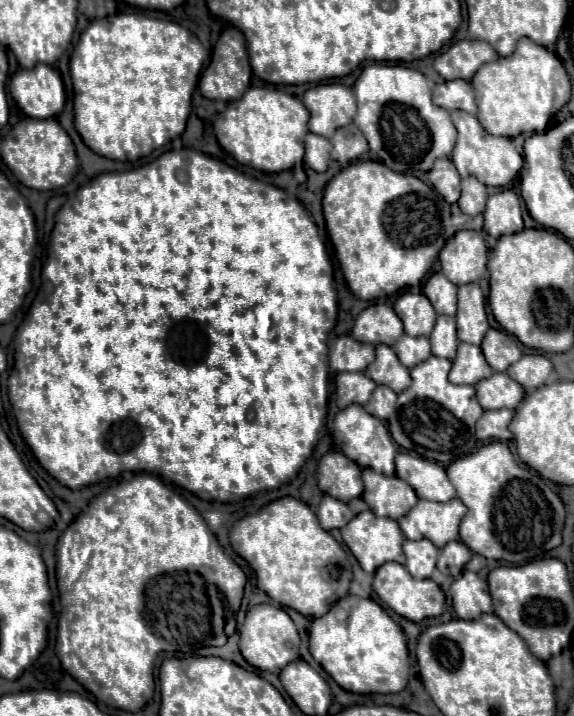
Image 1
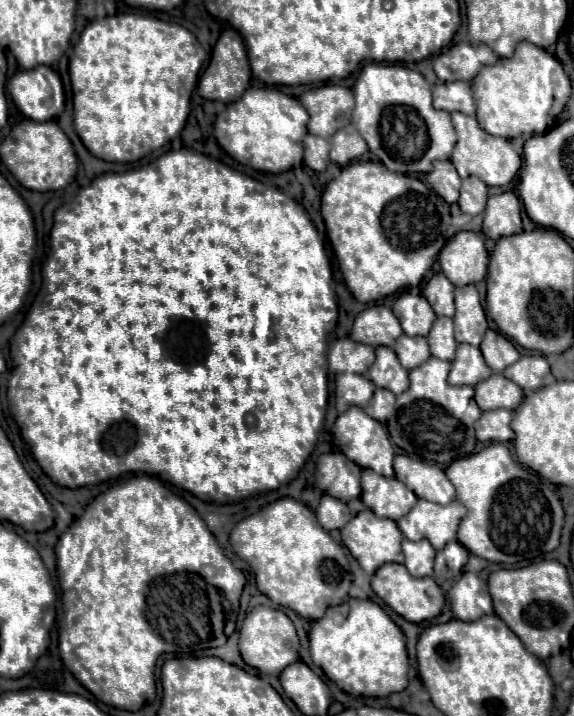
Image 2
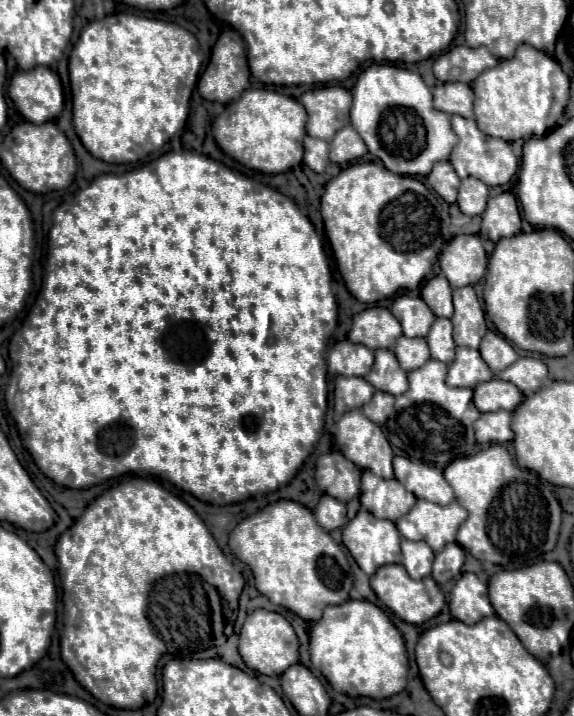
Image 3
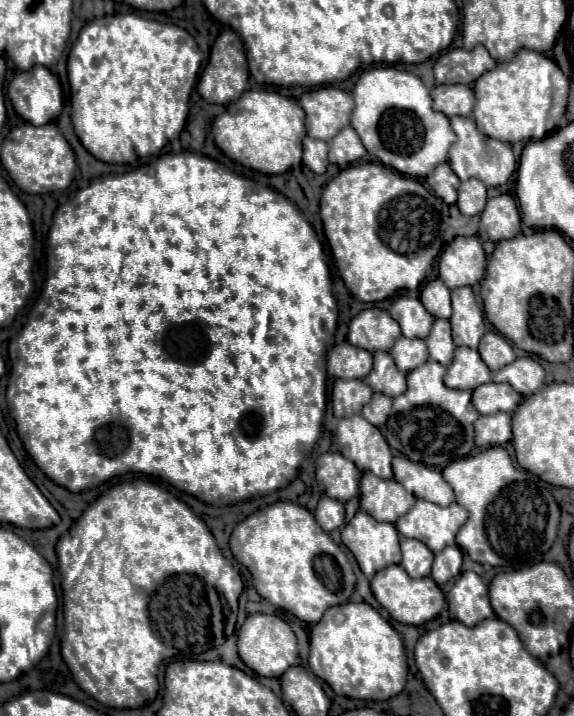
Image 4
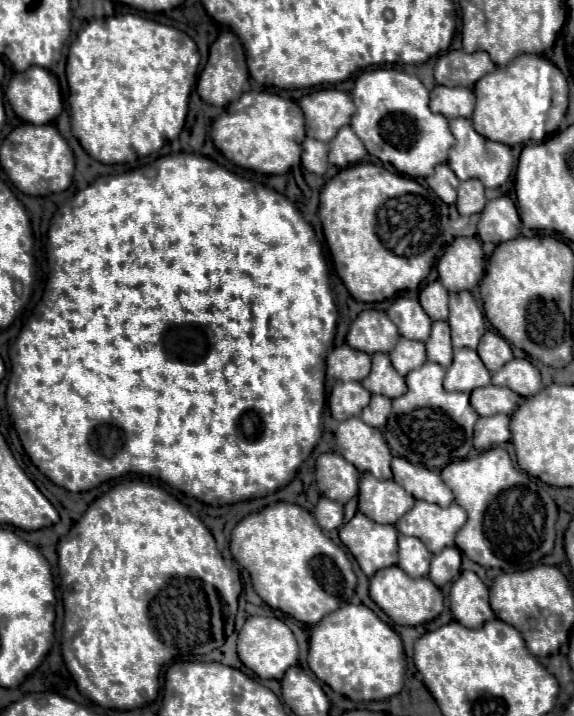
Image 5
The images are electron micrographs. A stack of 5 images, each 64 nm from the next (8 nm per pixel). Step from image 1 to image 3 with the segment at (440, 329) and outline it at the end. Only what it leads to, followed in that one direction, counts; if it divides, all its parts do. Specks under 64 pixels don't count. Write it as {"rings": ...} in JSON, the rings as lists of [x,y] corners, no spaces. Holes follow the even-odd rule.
{"rings":[[[436,318],[426,336],[426,342],[430,346],[430,356],[434,360],[440,360],[444,364],[450,364],[454,360],[456,344],[452,340],[452,322],[448,318]]]}

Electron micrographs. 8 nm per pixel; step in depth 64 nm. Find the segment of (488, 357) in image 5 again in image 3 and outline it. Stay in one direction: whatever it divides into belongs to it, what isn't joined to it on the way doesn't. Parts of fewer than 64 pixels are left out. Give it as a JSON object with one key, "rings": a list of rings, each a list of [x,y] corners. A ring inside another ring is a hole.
{"rings":[[[490,330],[480,342],[480,354],[492,372],[500,372],[508,364],[518,360],[518,354],[514,352],[512,344],[502,334],[496,334]]]}

